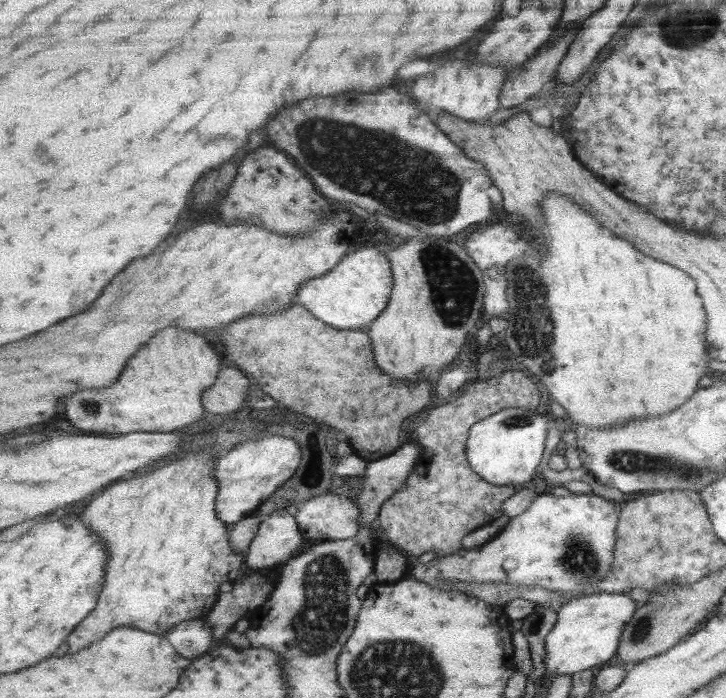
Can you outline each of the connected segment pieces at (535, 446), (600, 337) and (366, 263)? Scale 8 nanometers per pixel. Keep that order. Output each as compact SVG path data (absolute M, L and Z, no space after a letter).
M505 408L494 415L486 416L470 427L467 439L467 456L469 465L483 480L491 484L522 486L531 481L537 465L544 462L544 442L550 427L548 414L538 414L526 408Z
M546 192L541 208L543 233L546 239L543 252L540 252L540 258L516 256L511 260L511 264L507 263L505 266L507 302L509 302L511 312L505 316L507 328L503 332L503 342L507 344L509 352L531 374L537 376L537 380L545 386L552 400L555 400L565 410L574 423L582 424L587 428L609 428L615 422L637 420L643 416L659 416L659 414L675 410L697 390L699 378L710 375L707 372L709 348L705 340L705 312L701 306L702 300L696 293L695 281L678 268L665 264L661 260L655 260L647 253L639 252L626 240L619 240L619 237L614 236L598 220L560 192Z
M364 244L332 268L325 276L312 278L302 284L298 301L319 320L335 328L361 330L375 322L389 307L389 299L394 289L394 276L390 257L385 249L376 244Z

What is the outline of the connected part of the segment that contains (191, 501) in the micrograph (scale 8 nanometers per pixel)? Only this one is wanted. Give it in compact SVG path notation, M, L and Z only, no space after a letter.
M193 451L169 465L149 473L138 473L99 492L83 512L83 522L99 532L110 552L107 582L102 588L98 606L68 636L69 654L75 654L103 640L109 632L127 626L161 635L187 619L205 618L218 603L223 582L233 584L246 577L247 553L229 548L229 527L219 518L219 481L214 472L218 459L211 452Z

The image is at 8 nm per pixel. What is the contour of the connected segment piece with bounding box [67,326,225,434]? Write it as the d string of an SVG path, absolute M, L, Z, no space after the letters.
M167 328L159 332L139 356L127 364L117 384L105 390L87 390L67 400L67 418L85 432L129 434L130 432L168 432L191 426L205 418L203 395L218 379L225 365L211 344L189 330Z

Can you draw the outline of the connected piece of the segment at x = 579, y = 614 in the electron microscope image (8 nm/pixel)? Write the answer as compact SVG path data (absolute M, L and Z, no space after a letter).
M598 592L566 600L556 612L553 628L544 641L546 674L569 674L593 669L618 652L620 633L635 612L637 603L628 595Z

